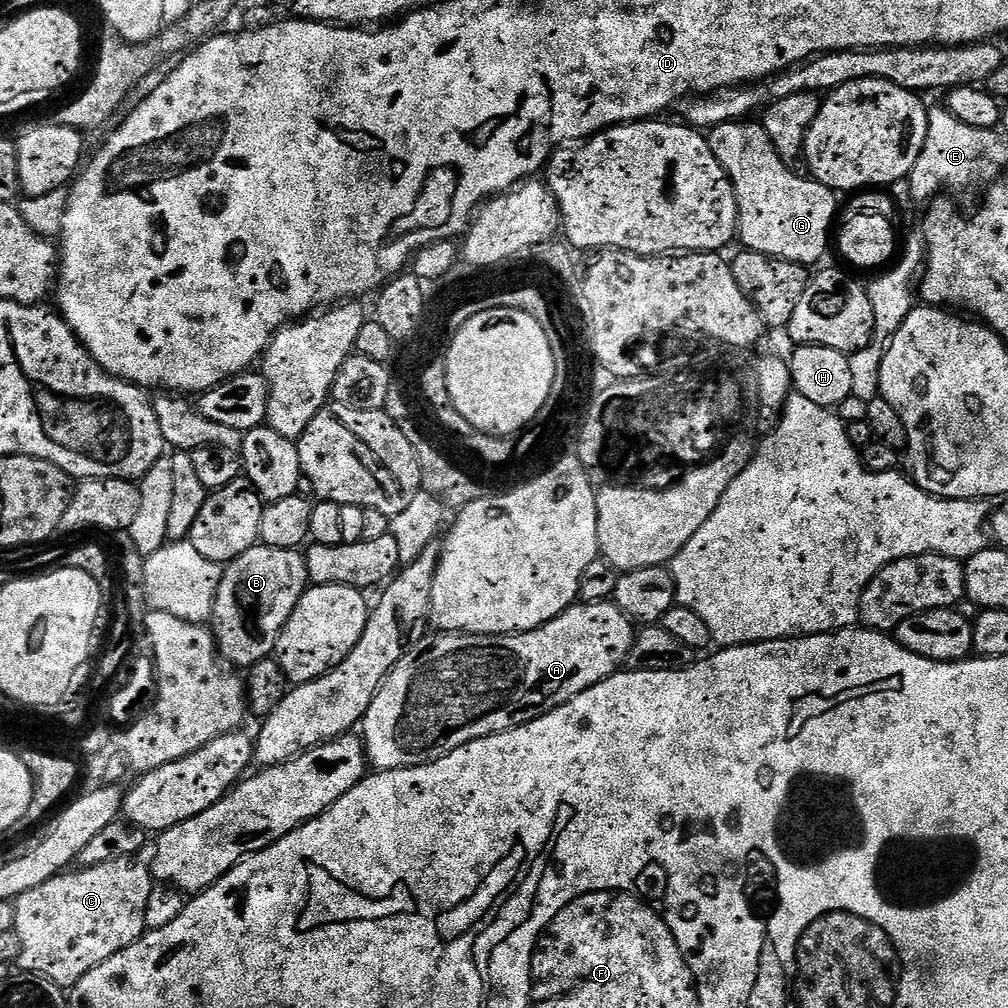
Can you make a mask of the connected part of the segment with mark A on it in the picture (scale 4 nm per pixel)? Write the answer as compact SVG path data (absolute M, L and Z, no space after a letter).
M577 602L568 608L558 618L546 622L541 628L535 628L529 632L513 632L511 636L465 636L459 632L437 631L436 636L424 636L416 645L409 647L404 657L393 666L388 677L382 682L374 702L370 702L370 710L366 710L362 721L362 739L368 753L368 761L373 769L389 772L399 768L413 768L434 762L462 746L466 746L472 740L493 736L499 732L505 732L511 728L517 728L523 724L534 722L546 714L550 714L558 706L573 700L582 690L602 682L608 676L621 671L625 667L632 644L636 640L633 621L628 619L627 614L617 608L615 603L586 604Z

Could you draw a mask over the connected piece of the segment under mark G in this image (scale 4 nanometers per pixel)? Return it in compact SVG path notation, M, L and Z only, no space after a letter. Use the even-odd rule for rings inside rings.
M732 120L728 124L720 124L716 128L711 129L707 133L708 145L714 150L714 154L718 158L718 162L726 170L726 174L731 178L732 185L736 191L736 201L738 202L738 214L740 215L740 226L738 229L738 240L747 251L757 252L758 254L766 254L767 256L773 256L779 260L785 260L786 262L798 262L799 264L806 264L809 266L815 266L820 259L828 252L828 235L833 235L834 224L832 228L832 219L836 216L836 199L838 199L837 193L833 189L827 188L825 184L820 184L817 180L809 178L807 175L795 176L792 173L793 169L789 165L785 164L784 160L776 153L776 147L774 142L770 142L770 134L766 134L763 123L756 122L756 124L748 124L752 122L745 122L744 120Z

